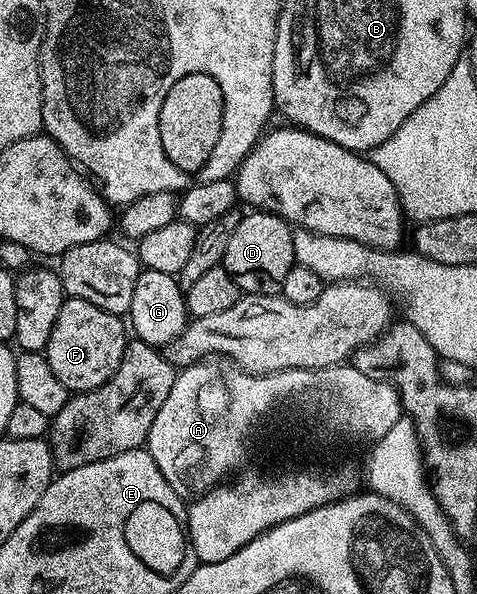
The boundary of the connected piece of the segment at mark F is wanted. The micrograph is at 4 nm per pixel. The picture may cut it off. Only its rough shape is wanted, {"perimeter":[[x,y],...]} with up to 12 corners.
{"perimeter":[[66,297],[43,350],[70,394],[103,387],[126,322]]}

